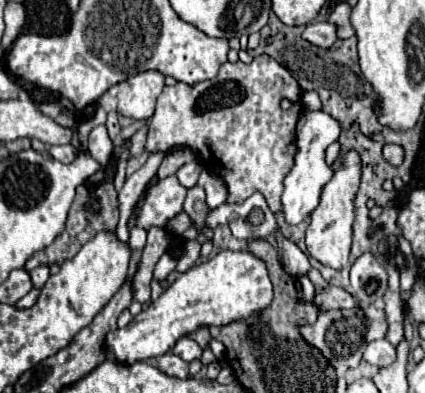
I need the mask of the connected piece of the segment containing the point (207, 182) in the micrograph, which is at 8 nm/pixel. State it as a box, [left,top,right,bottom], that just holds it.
[198,170,228,208]

